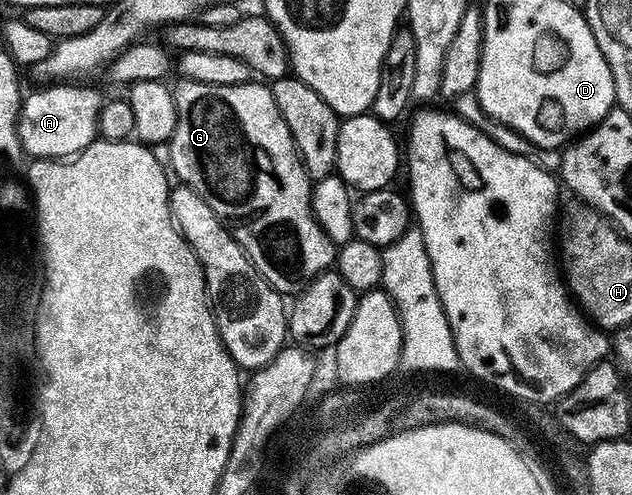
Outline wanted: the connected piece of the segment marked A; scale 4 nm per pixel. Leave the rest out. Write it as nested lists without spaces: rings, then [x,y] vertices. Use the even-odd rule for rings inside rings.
[[[51,84],[48,90],[29,93],[22,99],[18,132],[22,153],[35,160],[70,160],[97,141],[99,113],[105,98],[87,84]]]

